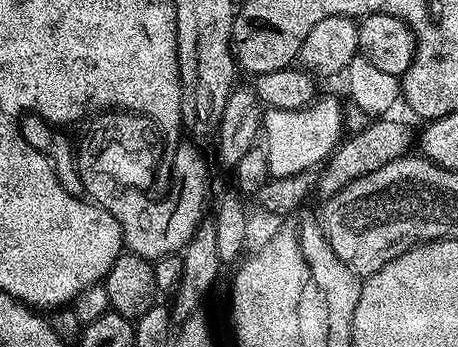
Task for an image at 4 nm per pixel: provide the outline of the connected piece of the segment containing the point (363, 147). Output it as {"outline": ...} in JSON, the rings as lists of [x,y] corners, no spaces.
{"outline":[[[390,119],[373,120],[362,131],[345,136],[336,145],[319,174],[318,193],[322,195],[321,198],[333,197],[354,183],[354,179],[362,179],[362,175],[370,175],[370,171],[378,171],[378,167],[386,167],[386,163],[394,163],[413,152],[414,133],[412,137],[411,127],[404,121],[388,120]]]}

